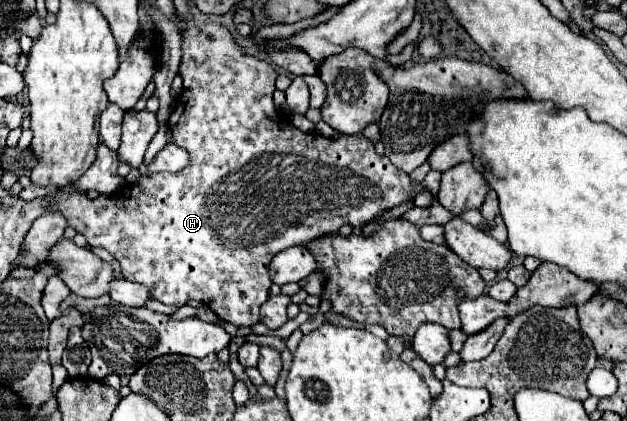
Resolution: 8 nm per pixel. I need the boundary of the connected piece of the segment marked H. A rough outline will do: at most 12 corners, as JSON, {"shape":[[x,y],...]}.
{"shape":[[183,30],[187,170],[47,196],[167,306],[259,322],[281,250],[429,190]]}

